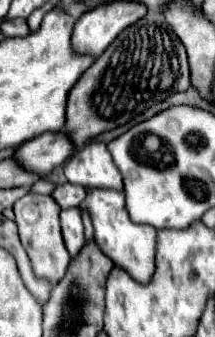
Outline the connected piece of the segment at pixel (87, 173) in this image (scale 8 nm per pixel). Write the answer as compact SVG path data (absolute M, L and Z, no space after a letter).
M92 141L78 149L66 163L64 173L70 183L82 187L106 187L114 191L122 191L122 175L114 165L106 143Z

